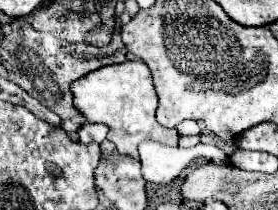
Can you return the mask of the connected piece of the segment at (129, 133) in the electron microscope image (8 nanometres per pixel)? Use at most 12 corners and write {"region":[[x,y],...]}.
{"region":[[143,61],[91,71],[71,85],[75,109],[109,127],[119,153],[141,141],[177,147],[155,121]]}

